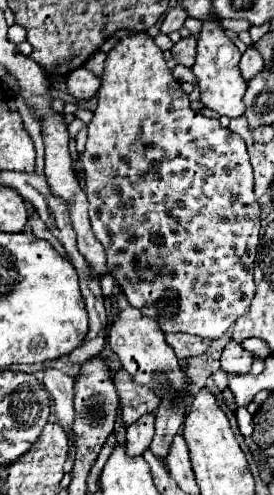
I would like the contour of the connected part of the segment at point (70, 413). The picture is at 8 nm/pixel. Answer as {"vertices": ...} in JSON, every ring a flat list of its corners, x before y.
{"vertices":[[47,368,43,374,43,384,47,388,47,392,51,394,53,402,55,402,55,416,59,426,71,434,73,432,73,420,75,420,75,406,73,406,73,378]]}

